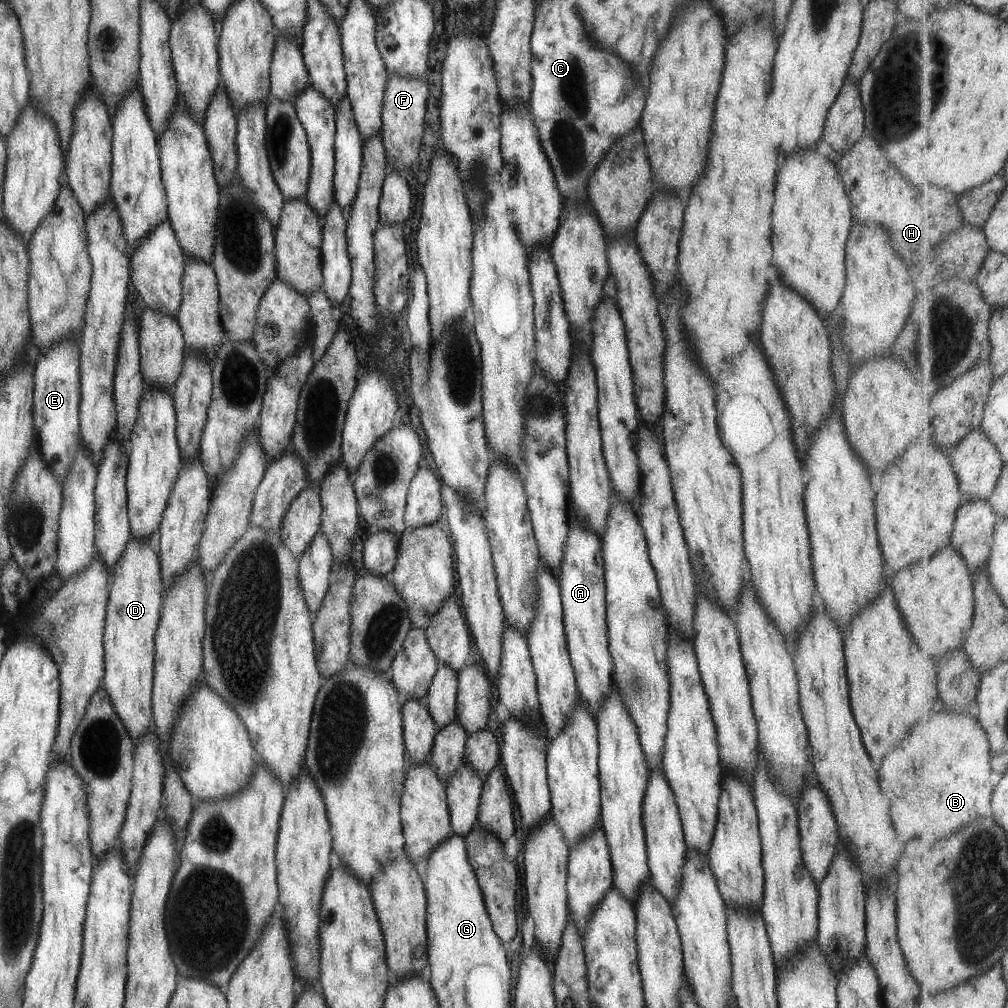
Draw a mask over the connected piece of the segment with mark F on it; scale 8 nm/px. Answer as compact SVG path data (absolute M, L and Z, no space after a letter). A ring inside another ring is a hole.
M386 72L386 81L382 86L380 136L390 170L397 169L405 174L410 164L417 158L422 137L425 98L427 98L427 84L423 77L407 77Z

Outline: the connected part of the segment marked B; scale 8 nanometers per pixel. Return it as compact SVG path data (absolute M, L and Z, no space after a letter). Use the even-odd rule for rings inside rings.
M939 710L931 720L929 716L917 720L909 732L889 748L877 770L877 784L889 802L889 818L899 842L909 838L939 840L967 826L975 818L992 817L992 797L1001 780L1002 776L993 770L990 738L977 715L953 710Z

